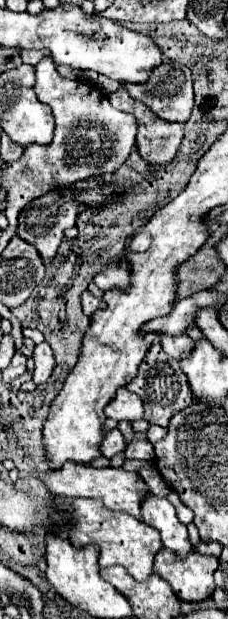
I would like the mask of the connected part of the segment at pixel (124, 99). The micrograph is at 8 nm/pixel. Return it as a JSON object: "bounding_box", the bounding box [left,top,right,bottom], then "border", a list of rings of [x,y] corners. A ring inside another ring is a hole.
{"bounding_box":[108,85,184,165],"border":[[[120,85],[118,91],[110,93],[108,99],[116,109],[128,111],[138,119],[140,127],[138,127],[136,145],[140,155],[148,163],[166,165],[170,159],[174,159],[180,141],[184,137],[184,127],[180,123],[170,123],[154,115],[144,103],[132,99],[124,85]]]}

